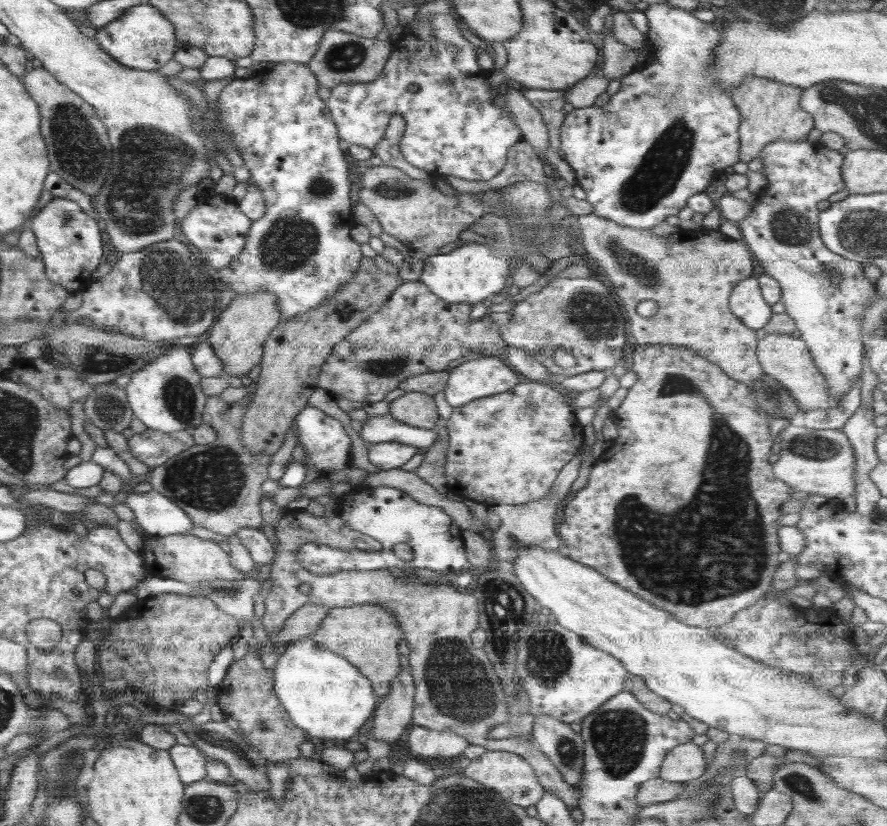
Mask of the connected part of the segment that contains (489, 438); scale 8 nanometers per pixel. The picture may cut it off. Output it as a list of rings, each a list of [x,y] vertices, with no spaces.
[[[535,380],[516,384],[508,392],[485,396],[453,408],[450,418],[443,423],[449,434],[444,464],[447,490],[462,499],[486,506],[527,505],[546,498],[563,466],[583,444],[583,426],[566,404],[563,391],[553,384]]]

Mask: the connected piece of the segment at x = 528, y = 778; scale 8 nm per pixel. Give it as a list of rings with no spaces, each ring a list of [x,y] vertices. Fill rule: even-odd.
[[[486,751],[482,756],[470,761],[464,770],[464,776],[480,782],[492,789],[493,794],[498,795],[501,799],[524,809],[535,806],[545,792],[545,788],[538,782],[537,773],[530,763],[520,755],[510,752]]]

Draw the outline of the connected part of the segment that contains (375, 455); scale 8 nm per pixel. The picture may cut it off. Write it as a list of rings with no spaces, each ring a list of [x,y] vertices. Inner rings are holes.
[[[379,442],[368,449],[368,460],[382,470],[400,468],[400,466],[420,450],[416,446],[400,442]]]

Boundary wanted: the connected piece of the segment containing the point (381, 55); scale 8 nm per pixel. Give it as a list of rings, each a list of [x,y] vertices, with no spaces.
[[[330,30],[323,34],[318,50],[312,56],[308,66],[314,73],[317,82],[332,90],[340,83],[365,83],[377,79],[393,51],[389,40],[382,41],[376,38],[366,38],[344,32]]]

